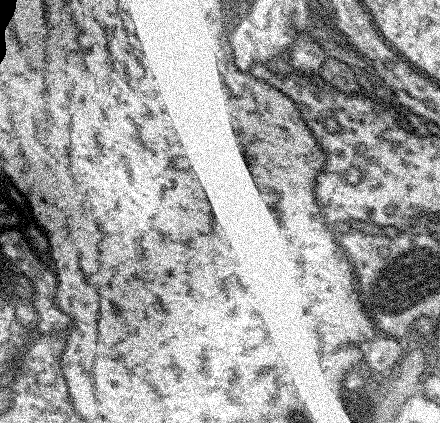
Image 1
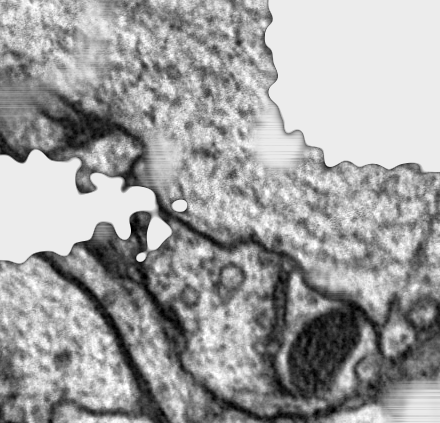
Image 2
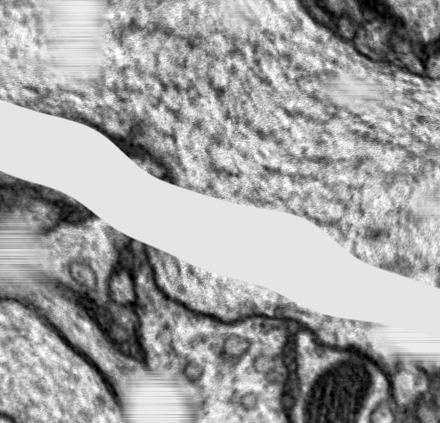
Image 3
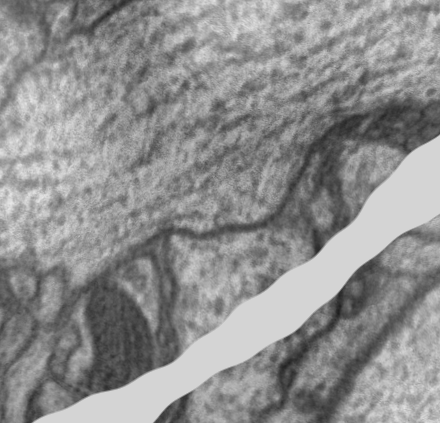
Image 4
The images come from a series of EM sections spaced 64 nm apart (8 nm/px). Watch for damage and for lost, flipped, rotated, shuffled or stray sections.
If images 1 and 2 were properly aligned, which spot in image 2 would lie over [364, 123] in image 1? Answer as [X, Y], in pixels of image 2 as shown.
[176, 276]

